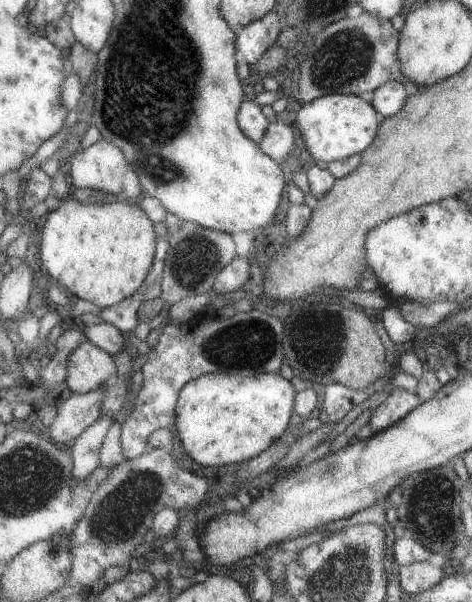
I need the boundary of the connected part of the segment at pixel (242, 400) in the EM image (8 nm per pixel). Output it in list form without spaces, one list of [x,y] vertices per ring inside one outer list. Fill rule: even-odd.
[[[210,373],[184,385],[176,404],[173,425],[181,451],[202,466],[218,467],[231,463],[243,463],[257,457],[284,435],[293,415],[295,396],[290,381],[280,373],[260,373],[253,377]]]

